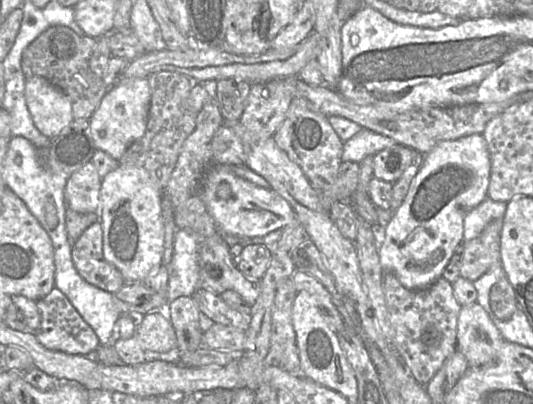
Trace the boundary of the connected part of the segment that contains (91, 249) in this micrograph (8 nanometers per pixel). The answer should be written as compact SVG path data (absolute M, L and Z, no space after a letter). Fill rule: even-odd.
M94 222L72 244L72 259L77 271L88 283L105 291L115 293L130 284L104 256L100 222Z

